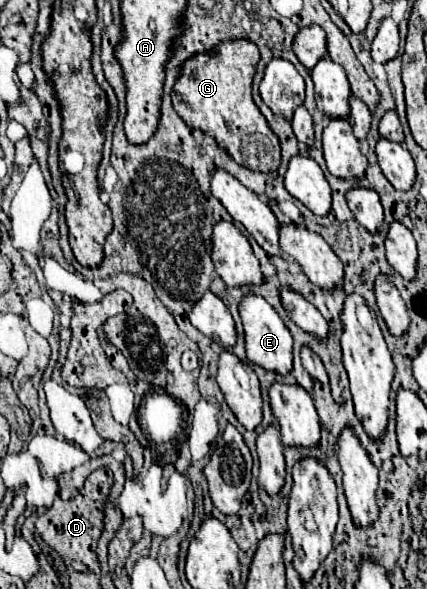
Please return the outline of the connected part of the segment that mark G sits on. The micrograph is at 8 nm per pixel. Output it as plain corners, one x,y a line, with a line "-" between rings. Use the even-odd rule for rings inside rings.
251,40
223,42
217,46
217,52
197,54
185,62
171,100
173,108
187,126
213,136
239,166
271,172
281,164
281,148
277,134
271,130
265,116
251,98
257,62
259,50

